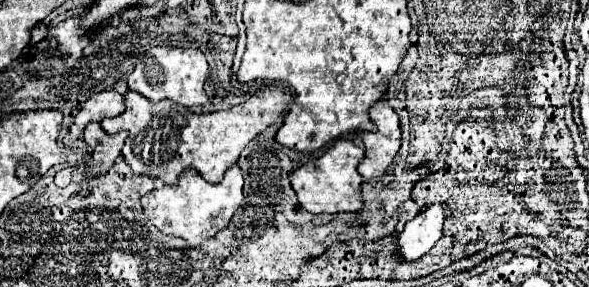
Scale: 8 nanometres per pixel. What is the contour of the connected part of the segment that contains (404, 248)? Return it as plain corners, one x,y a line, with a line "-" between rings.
440,205
428,207
422,215
416,215
410,223
406,223
404,231
394,237
396,253
404,261
418,261
424,257
442,237
442,221
444,211

